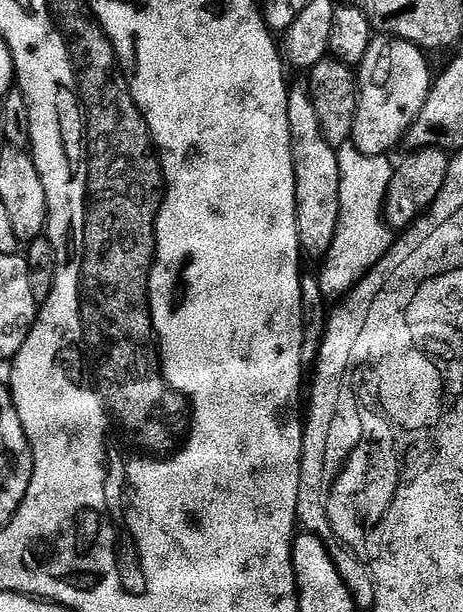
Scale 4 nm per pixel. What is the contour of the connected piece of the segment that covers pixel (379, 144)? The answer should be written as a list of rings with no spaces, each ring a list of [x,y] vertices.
[[[379,34],[372,39],[362,64],[357,68],[359,109],[351,131],[351,140],[357,150],[370,156],[387,156],[390,148],[404,143],[407,131],[421,114],[427,95],[431,93],[433,71],[426,58],[424,49],[396,36]]]

